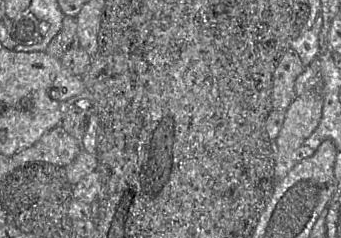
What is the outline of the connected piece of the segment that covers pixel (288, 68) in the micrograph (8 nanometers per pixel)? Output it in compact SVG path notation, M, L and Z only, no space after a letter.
M289 48L280 59L274 74L272 88L272 106L274 109L287 110L296 98L295 81L303 72L299 54Z

